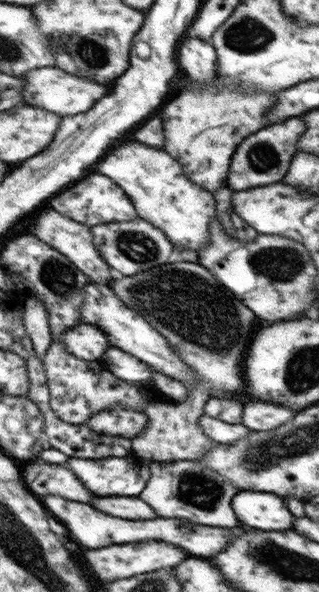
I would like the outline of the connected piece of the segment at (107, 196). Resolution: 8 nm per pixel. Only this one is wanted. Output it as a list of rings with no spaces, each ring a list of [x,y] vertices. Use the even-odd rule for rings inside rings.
[[[90,171],[75,186],[71,186],[69,190],[55,196],[51,200],[51,206],[53,206],[51,209],[58,211],[61,215],[75,219],[75,222],[94,227],[110,222],[130,221],[139,217],[134,204],[131,202],[133,200],[130,199],[130,196],[127,196],[127,193],[121,190],[113,179],[108,178],[107,175]],[[89,174],[93,174],[93,176],[89,176]]]

